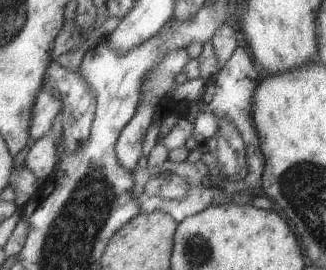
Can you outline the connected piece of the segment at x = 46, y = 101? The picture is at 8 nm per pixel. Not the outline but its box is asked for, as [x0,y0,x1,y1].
[29,90,63,140]

